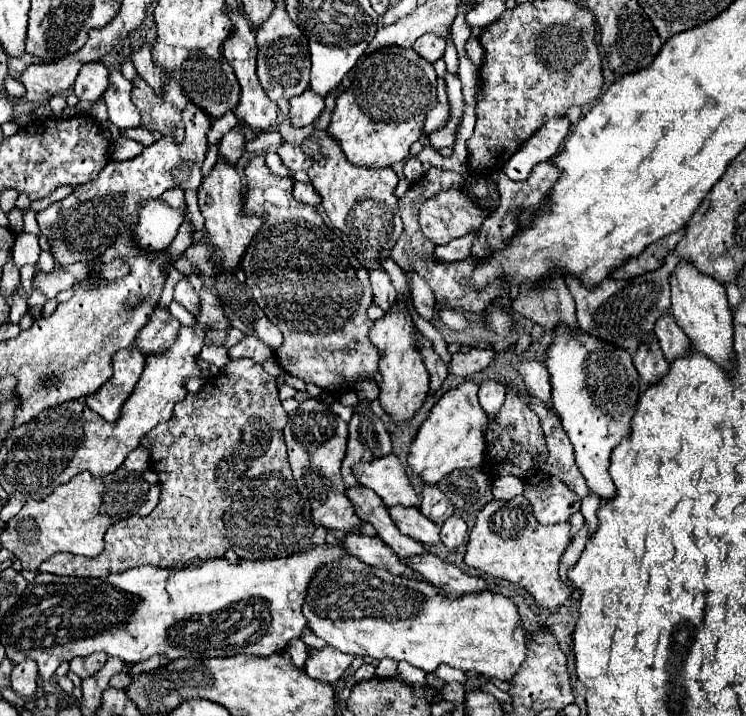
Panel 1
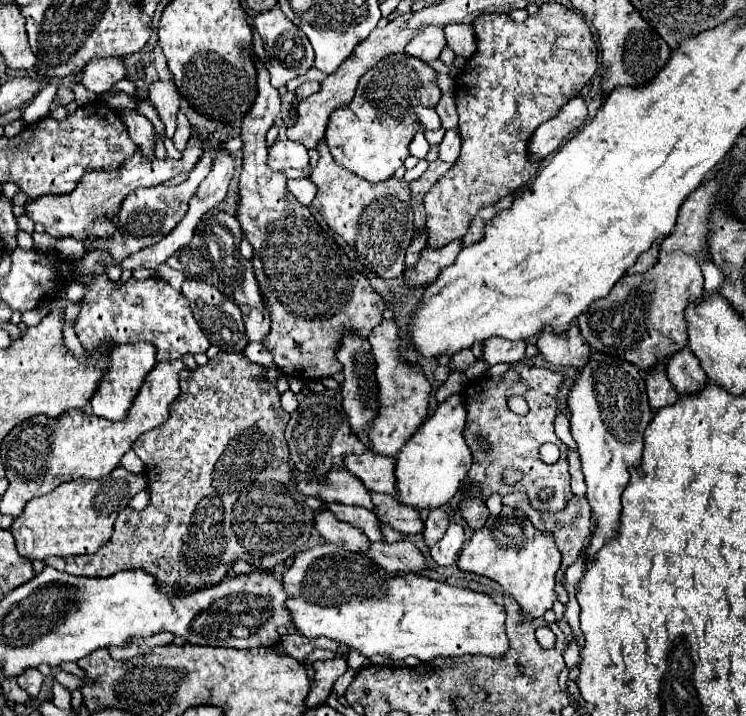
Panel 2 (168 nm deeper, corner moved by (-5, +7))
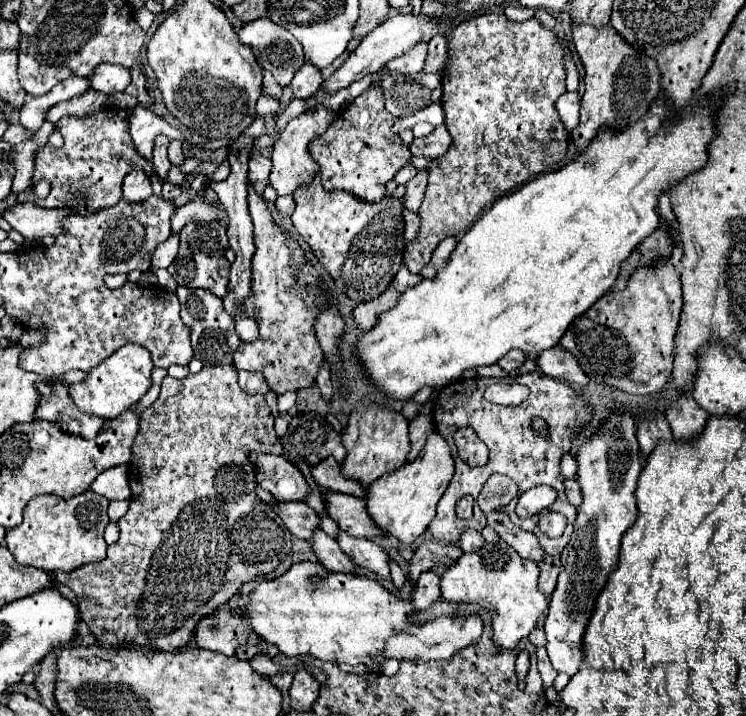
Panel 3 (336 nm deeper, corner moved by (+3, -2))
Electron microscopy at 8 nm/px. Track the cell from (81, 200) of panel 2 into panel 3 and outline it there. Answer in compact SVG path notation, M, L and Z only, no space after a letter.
M16 203L4 211L4 219L26 239L42 239L46 235L60 235L60 221L68 217L68 209L44 209L36 203Z

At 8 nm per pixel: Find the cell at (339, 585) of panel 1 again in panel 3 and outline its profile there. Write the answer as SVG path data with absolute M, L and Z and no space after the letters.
M316 561L296 563L284 575L260 581L250 593L248 603L244 605L244 617L252 631L270 645L276 645L280 653L286 657L298 655L312 655L320 661L332 663L346 663L346 665L382 665L384 659L396 657L398 661L404 659L450 659L460 647L468 647L468 643L476 643L482 635L482 619L480 617L456 617L456 619L436 619L426 625L410 625L408 615L416 613L410 601L404 601L390 591L386 591L378 581L368 579L364 575L352 573L336 573L320 567Z

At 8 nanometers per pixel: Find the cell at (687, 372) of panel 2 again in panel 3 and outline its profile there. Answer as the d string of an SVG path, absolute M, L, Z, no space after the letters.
M690 393L672 401L672 405L666 411L666 419L670 423L670 429L676 441L696 439L708 421L708 413L704 413L698 407L698 403L688 395Z

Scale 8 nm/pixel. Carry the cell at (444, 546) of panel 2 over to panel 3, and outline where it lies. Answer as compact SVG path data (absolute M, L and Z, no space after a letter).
M426 571L420 575L412 595L410 603L416 607L416 611L426 611L438 597L440 597L440 577L434 571Z

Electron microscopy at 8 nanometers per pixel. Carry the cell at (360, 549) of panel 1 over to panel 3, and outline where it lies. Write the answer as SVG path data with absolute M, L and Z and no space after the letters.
M278 501L270 505L272 511L276 511L276 515L284 521L286 529L296 535L298 539L312 539L312 531L316 531L320 517L314 509L310 509L306 503L302 501Z

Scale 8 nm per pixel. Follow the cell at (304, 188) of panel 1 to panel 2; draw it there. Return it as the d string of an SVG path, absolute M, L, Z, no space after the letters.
M298 178L298 180L288 180L288 190L304 204L310 206L314 196L316 196L316 184L310 178Z

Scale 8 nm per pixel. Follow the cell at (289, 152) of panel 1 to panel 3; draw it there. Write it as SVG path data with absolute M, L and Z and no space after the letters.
M252 155L250 157L250 169L248 169L248 183L250 187L262 195L264 187L268 187L268 175L270 175L272 161L264 155Z

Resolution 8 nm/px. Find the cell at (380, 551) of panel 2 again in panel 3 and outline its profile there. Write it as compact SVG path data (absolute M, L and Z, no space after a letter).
M320 527L314 531L312 541L310 541L312 553L316 555L318 563L322 563L330 571L344 571L344 573L354 573L358 567L344 555L338 547L338 541L328 537Z

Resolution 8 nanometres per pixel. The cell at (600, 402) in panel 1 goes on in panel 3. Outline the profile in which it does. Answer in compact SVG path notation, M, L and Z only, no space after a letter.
M616 411L606 425L578 451L578 483L582 487L584 501L578 507L574 521L574 535L564 547L560 561L562 571L558 585L550 597L546 611L544 635L546 651L552 667L558 673L574 675L582 661L582 637L596 607L596 597L604 591L610 573L618 565L620 539L638 517L636 509L636 485L642 471L642 457L636 441L636 427L626 411Z

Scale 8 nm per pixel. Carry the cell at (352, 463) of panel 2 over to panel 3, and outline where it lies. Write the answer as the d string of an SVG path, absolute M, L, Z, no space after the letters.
M334 457L322 459L320 463L312 465L310 473L312 473L314 481L328 491L340 491L340 493L348 493L348 495L356 495L356 497L366 495L366 489L360 487L360 483L354 483L352 479L344 479L340 475L340 465L336 463Z

